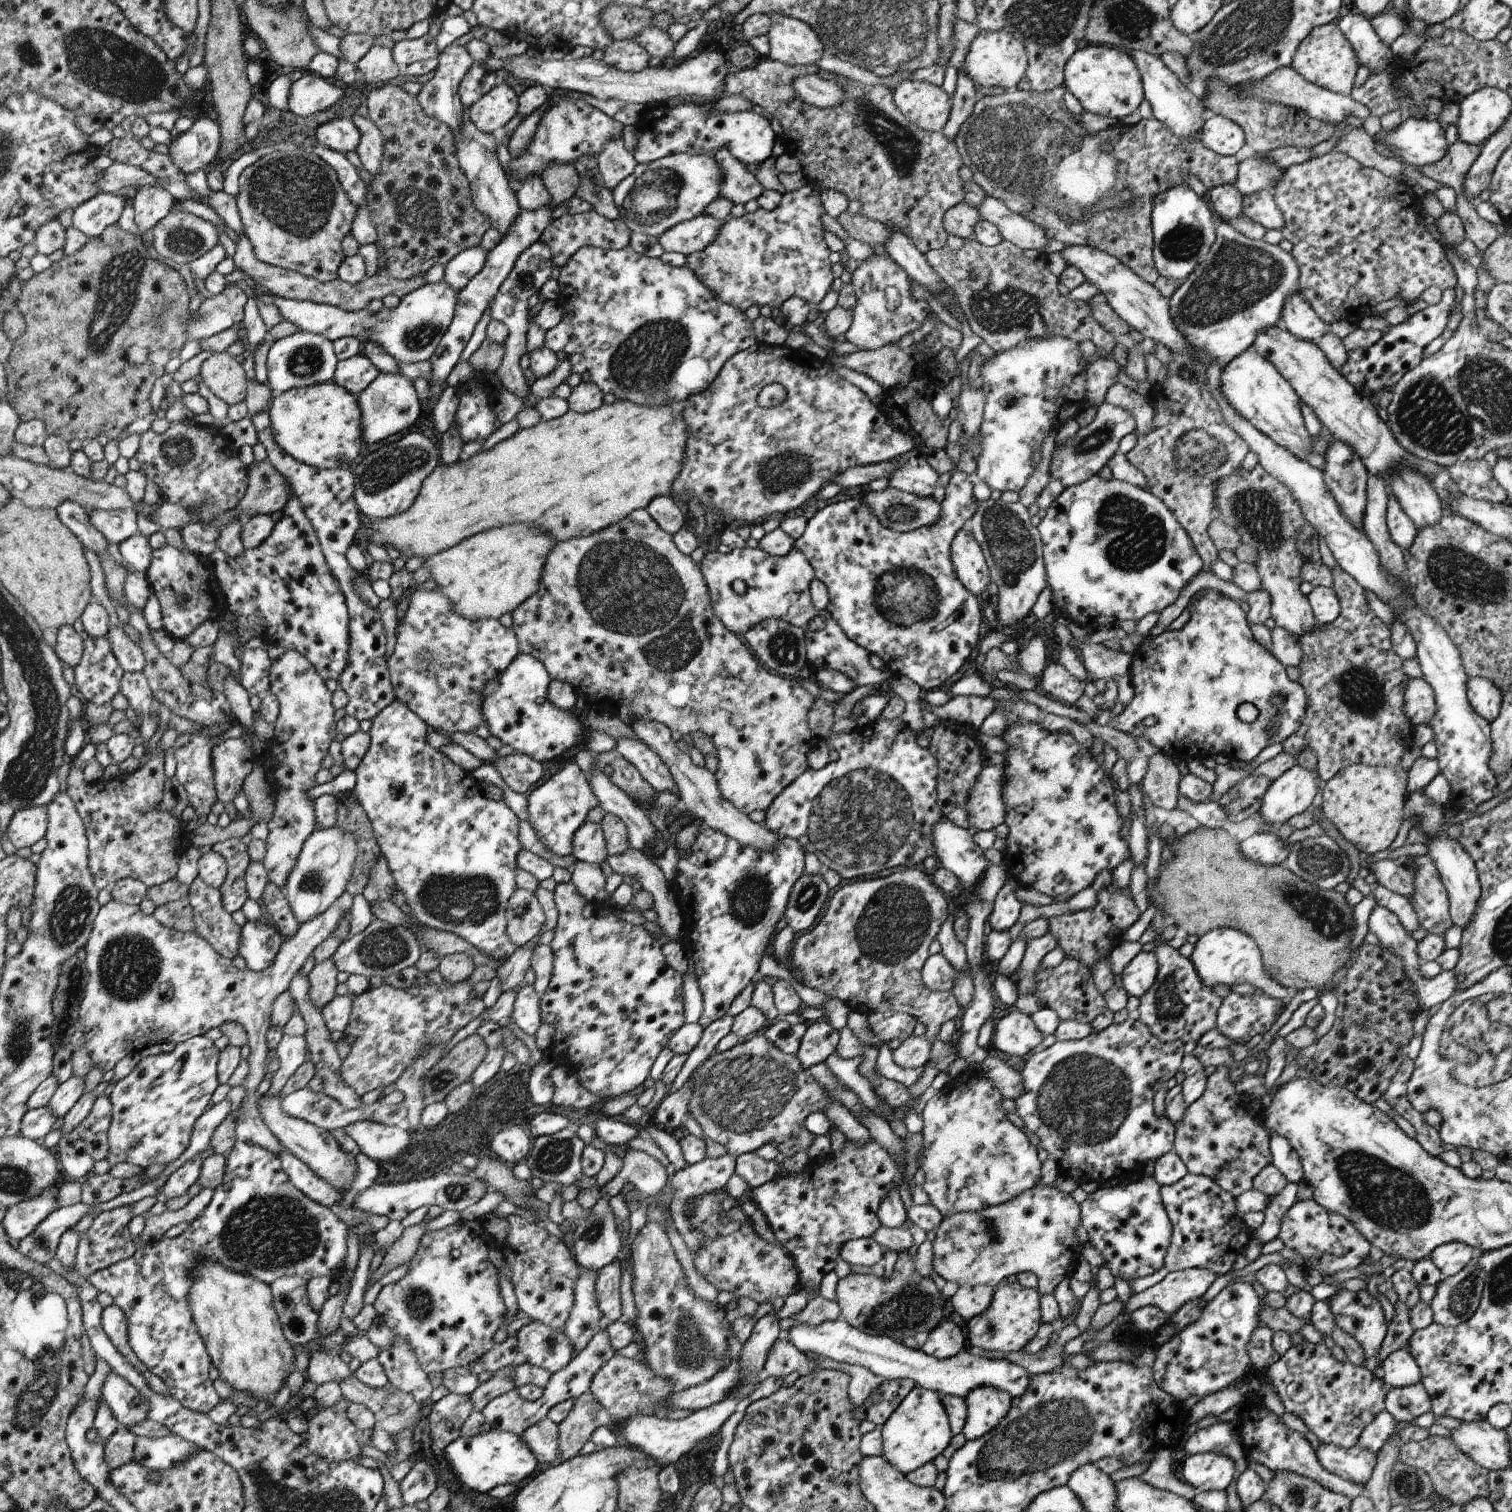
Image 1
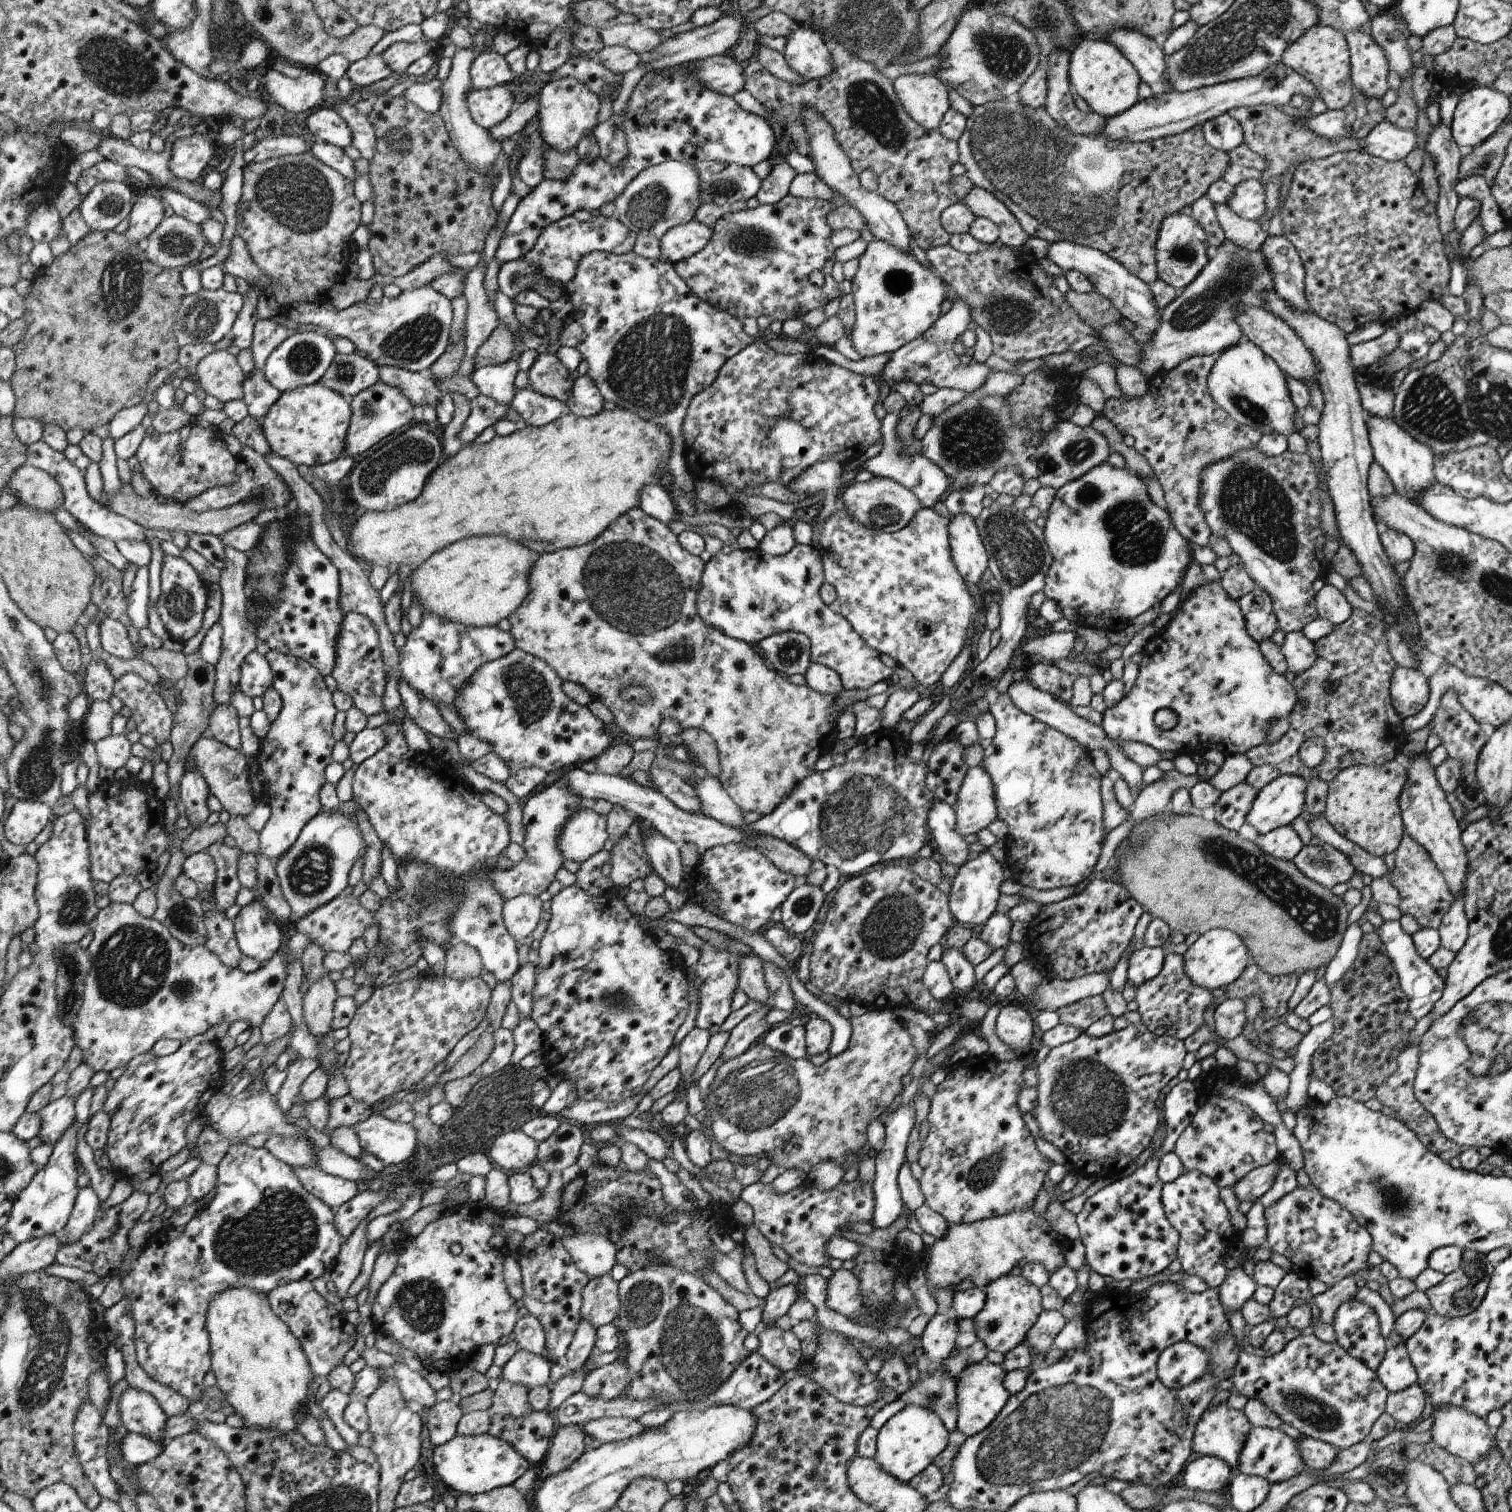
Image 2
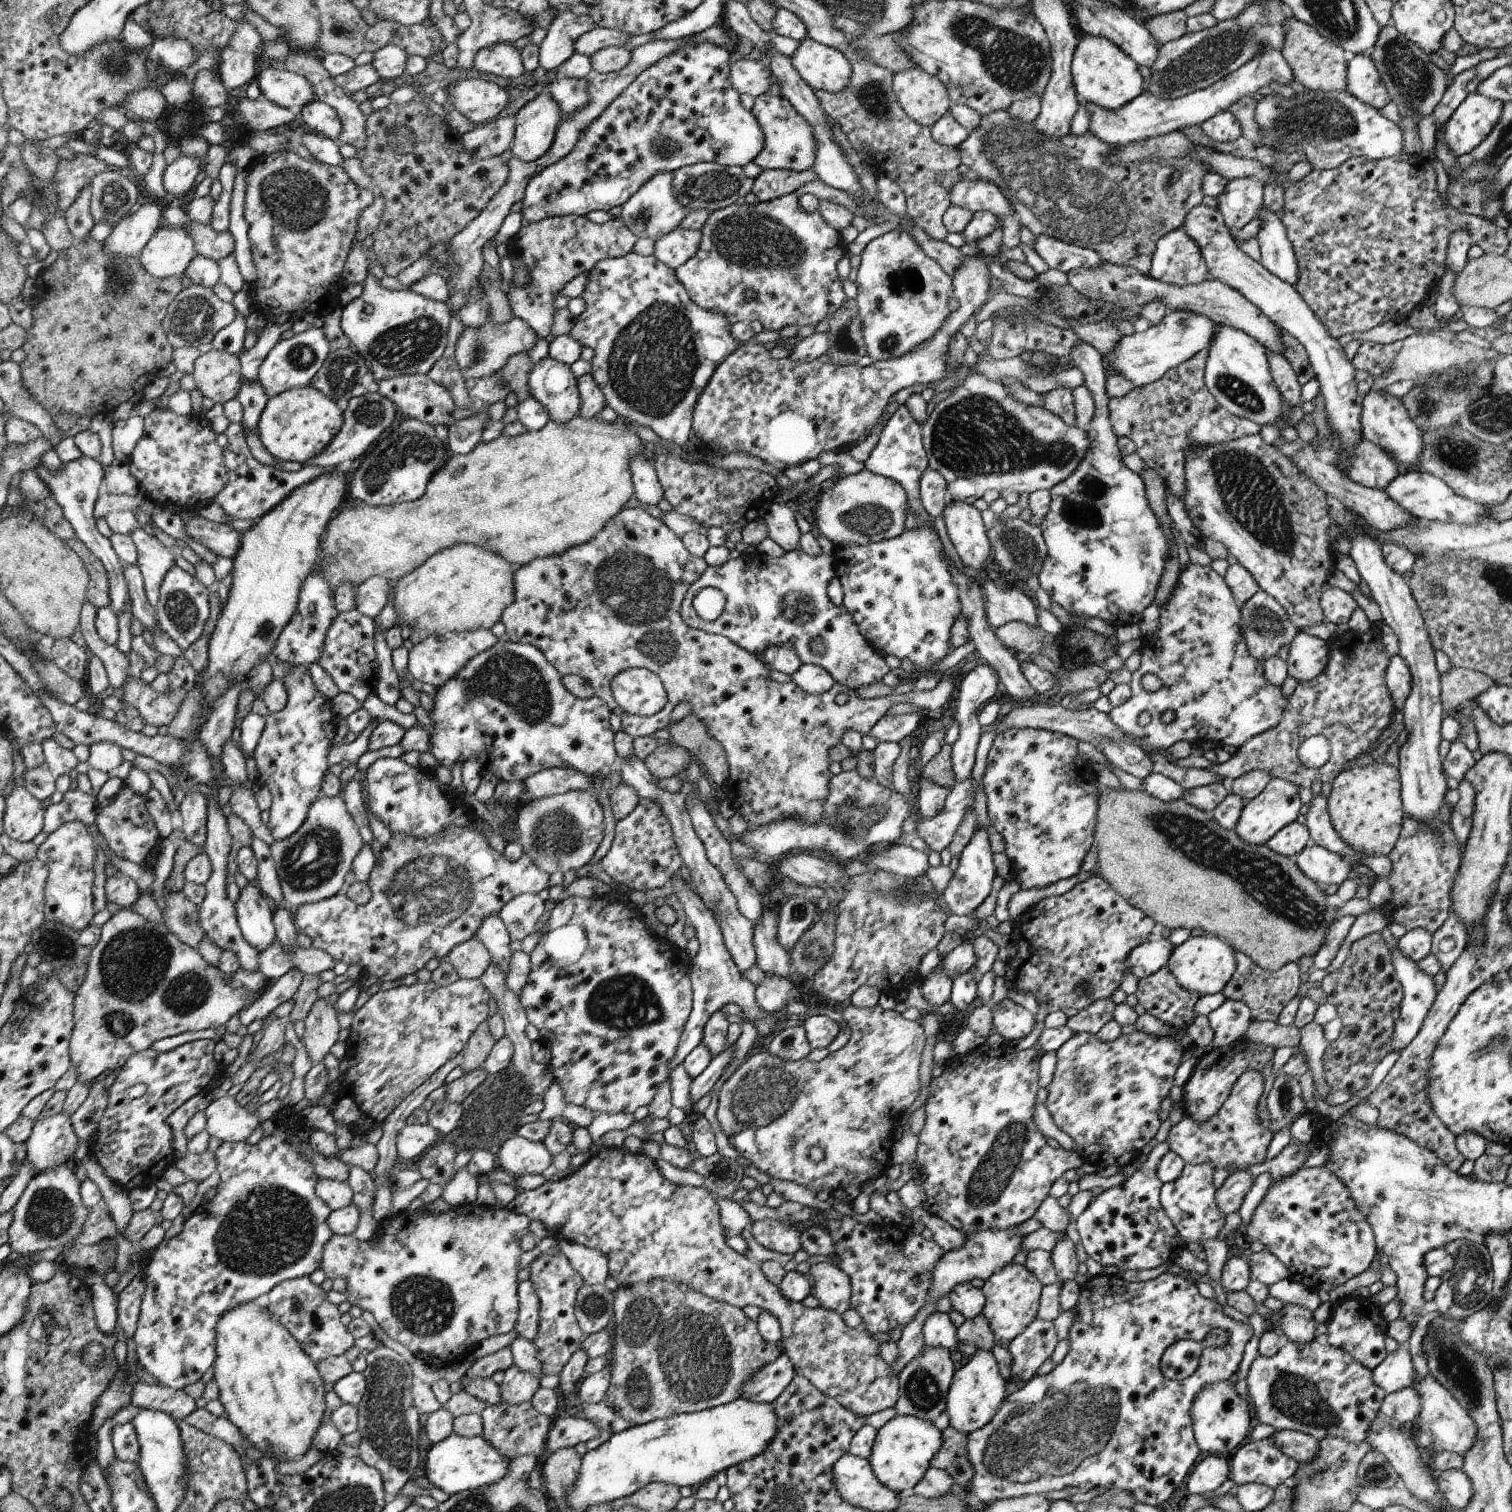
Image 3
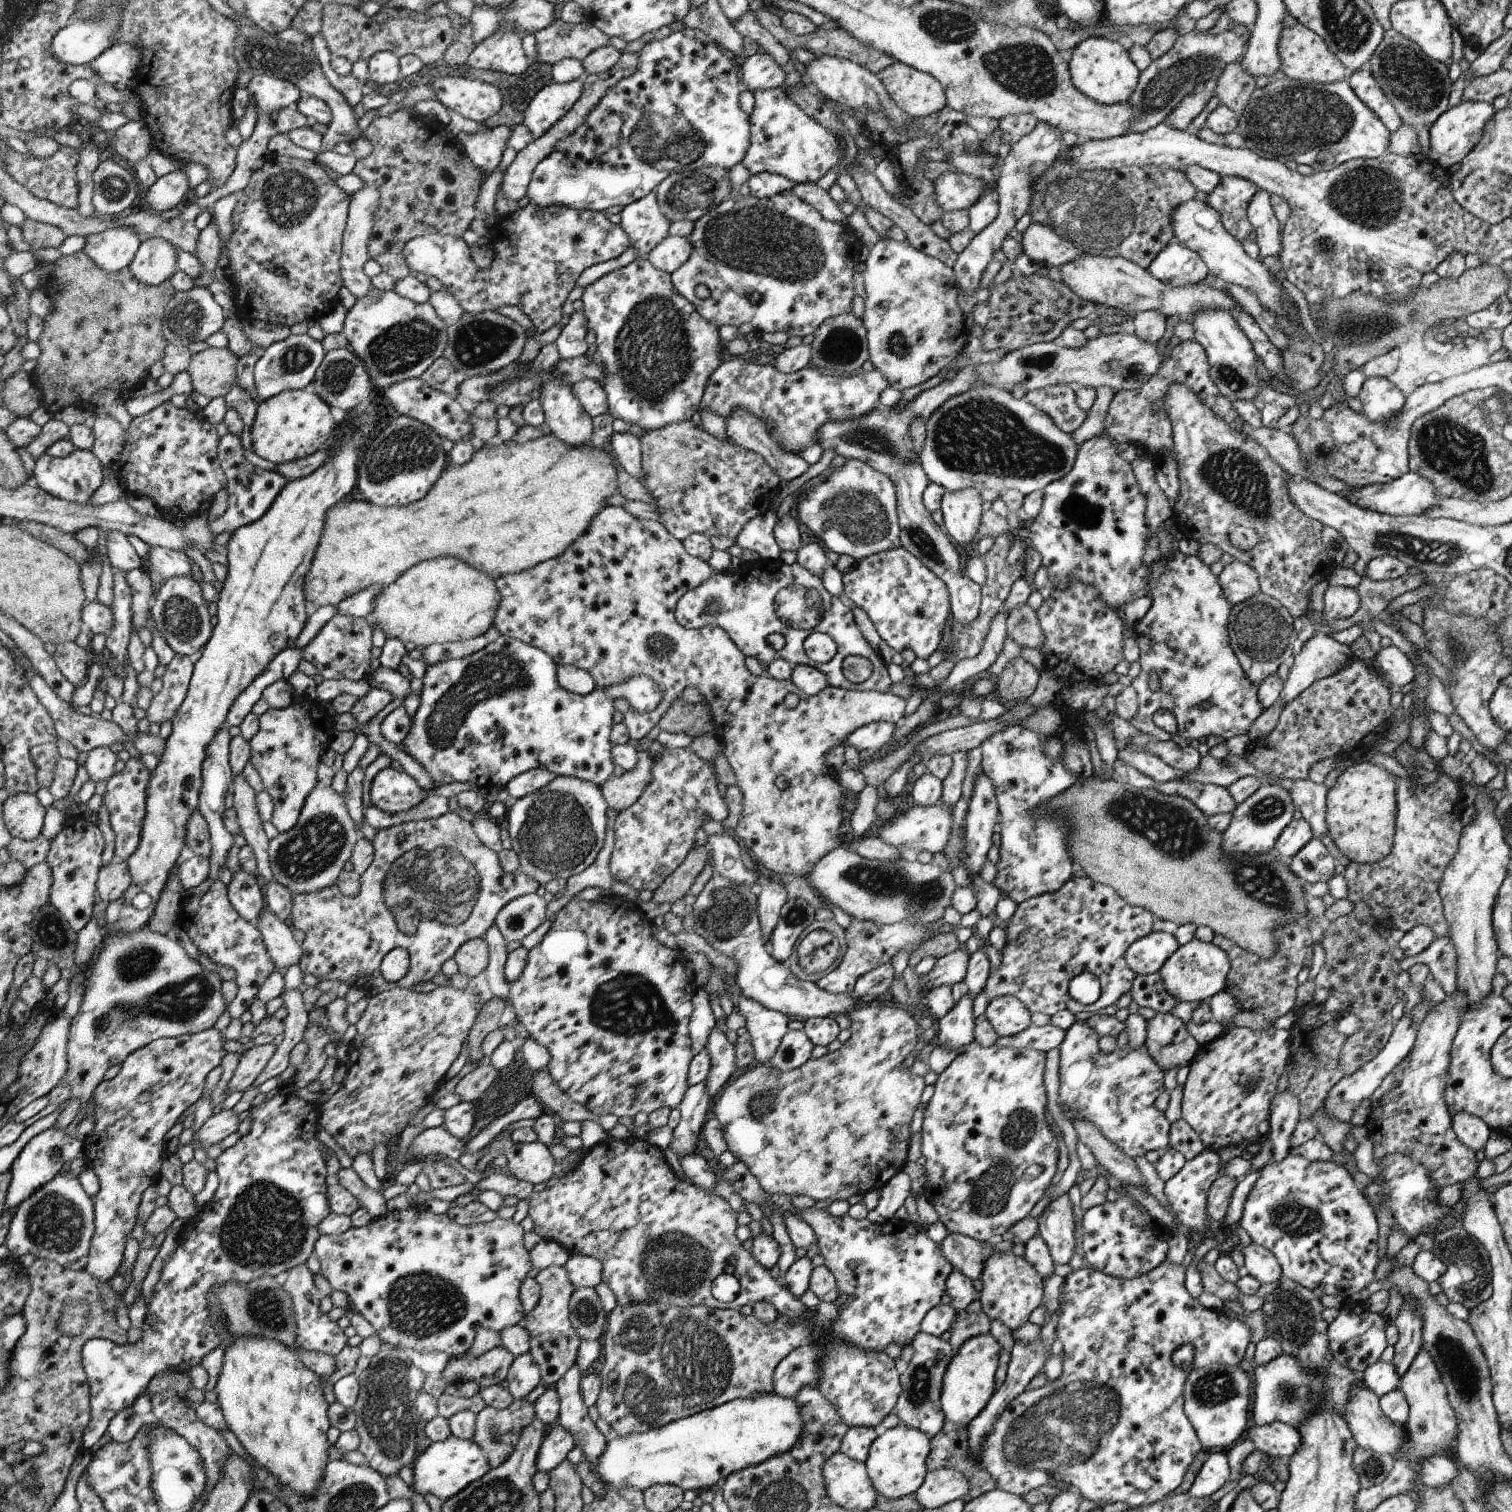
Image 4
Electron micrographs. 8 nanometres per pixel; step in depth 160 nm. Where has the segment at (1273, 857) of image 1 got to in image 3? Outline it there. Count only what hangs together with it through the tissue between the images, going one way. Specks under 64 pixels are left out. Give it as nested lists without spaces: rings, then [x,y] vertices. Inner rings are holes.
[[[1294,821],[1282,827],[1266,845],[1274,852],[1289,857],[1302,852],[1308,844],[1310,838],[1307,826]]]

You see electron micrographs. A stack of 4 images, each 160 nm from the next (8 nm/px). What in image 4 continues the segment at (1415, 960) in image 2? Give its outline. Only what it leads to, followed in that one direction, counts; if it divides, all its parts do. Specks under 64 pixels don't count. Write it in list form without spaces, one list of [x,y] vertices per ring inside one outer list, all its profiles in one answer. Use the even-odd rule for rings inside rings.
[[[1410,1013],[1406,1018],[1401,1018],[1390,1035],[1384,1048],[1370,1062],[1360,1066],[1352,1074],[1344,1075],[1328,1092],[1325,1098],[1323,1110],[1332,1119],[1343,1123],[1350,1122],[1354,1111],[1362,1104],[1363,1100],[1370,1099],[1374,1090],[1390,1074],[1398,1064],[1408,1056],[1414,1046],[1418,1032],[1418,1026],[1412,1026]]]

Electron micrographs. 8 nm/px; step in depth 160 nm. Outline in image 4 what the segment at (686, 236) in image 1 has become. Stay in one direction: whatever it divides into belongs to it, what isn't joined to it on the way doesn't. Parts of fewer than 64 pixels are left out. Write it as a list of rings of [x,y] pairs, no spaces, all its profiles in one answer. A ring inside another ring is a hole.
[[[668,235],[660,241],[646,258],[661,271],[672,274],[688,260],[694,250],[685,236]]]

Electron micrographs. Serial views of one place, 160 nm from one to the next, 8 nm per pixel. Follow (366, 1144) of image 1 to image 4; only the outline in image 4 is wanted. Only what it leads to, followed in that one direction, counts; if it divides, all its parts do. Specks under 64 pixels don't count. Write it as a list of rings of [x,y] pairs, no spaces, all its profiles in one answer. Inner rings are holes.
[[[442,1125],[430,1127],[412,1140],[409,1150],[410,1158],[422,1155],[427,1158],[448,1157],[459,1160],[468,1140],[458,1138],[448,1132]]]

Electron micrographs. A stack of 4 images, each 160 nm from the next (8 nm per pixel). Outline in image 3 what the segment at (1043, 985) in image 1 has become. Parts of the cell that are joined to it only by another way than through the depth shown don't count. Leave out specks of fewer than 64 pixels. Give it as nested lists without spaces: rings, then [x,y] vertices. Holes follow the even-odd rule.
[[[1111,998],[1098,999],[1075,1016],[1068,1018],[1066,1025],[1073,1034],[1085,1032],[1096,1035],[1108,1021],[1113,1019],[1114,1009],[1115,1003]]]

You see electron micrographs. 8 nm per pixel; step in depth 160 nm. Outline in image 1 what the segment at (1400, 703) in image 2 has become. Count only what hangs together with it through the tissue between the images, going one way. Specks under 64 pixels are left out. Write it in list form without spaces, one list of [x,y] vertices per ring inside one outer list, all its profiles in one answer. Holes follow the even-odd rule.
[[[1411,678],[1405,686],[1404,712],[1415,725],[1428,725],[1437,707],[1433,688],[1423,678]]]

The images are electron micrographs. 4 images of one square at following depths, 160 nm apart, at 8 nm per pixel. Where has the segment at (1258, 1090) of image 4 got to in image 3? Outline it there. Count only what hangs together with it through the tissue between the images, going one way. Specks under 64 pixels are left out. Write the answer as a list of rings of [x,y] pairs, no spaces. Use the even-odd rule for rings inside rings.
[[[1246,1038],[1238,1039],[1231,1045],[1223,1048],[1208,1048],[1198,1059],[1188,1081],[1183,1086],[1183,1107],[1186,1117],[1194,1122],[1203,1123],[1210,1120],[1216,1113],[1216,1109],[1229,1097],[1231,1088],[1241,1074],[1248,1070],[1258,1070],[1265,1078],[1265,1087],[1256,1105],[1260,1125],[1269,1128],[1270,1116],[1267,1111],[1267,1098],[1271,1091],[1276,1074],[1273,1072],[1274,1047],[1267,1047],[1262,1043],[1247,1041]]]

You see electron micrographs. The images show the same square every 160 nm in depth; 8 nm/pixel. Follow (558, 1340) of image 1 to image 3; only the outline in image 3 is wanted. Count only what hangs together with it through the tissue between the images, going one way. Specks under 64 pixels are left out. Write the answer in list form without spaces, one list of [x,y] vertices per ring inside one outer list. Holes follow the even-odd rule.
[[[529,1279],[521,1281],[519,1286],[520,1314],[519,1324],[516,1325],[518,1336],[527,1338],[533,1342],[540,1324],[540,1303],[535,1286]]]

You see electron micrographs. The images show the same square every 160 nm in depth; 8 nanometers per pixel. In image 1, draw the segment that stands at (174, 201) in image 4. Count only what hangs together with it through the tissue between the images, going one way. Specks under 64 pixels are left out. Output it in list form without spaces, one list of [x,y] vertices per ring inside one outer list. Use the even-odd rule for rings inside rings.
[[[195,118],[190,130],[180,133],[166,154],[184,174],[205,170],[220,149],[221,129],[217,120]]]

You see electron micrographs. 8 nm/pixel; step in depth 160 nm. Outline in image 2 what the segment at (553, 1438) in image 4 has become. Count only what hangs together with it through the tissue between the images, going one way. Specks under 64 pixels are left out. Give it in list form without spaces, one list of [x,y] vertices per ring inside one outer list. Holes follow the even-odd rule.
[[[602,1418],[580,1425],[586,1435],[604,1443],[628,1440],[646,1430],[654,1430],[654,1426],[644,1426],[632,1418]]]

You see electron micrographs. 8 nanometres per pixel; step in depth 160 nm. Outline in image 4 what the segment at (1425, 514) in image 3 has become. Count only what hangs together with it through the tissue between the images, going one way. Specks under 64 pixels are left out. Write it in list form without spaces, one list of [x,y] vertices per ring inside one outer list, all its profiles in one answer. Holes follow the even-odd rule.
[[[1409,471],[1400,478],[1383,485],[1353,487],[1351,493],[1346,495],[1345,499],[1348,499],[1352,504],[1366,510],[1388,516],[1398,516],[1422,515],[1428,507],[1431,507],[1434,503],[1440,503],[1442,497],[1428,479]]]

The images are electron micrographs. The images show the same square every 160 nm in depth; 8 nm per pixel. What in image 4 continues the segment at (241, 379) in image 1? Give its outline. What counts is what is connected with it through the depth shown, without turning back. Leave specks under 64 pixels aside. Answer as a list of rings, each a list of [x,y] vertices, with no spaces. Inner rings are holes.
[[[209,347],[193,354],[187,368],[193,390],[212,399],[226,396],[238,381],[238,360],[228,347]]]

